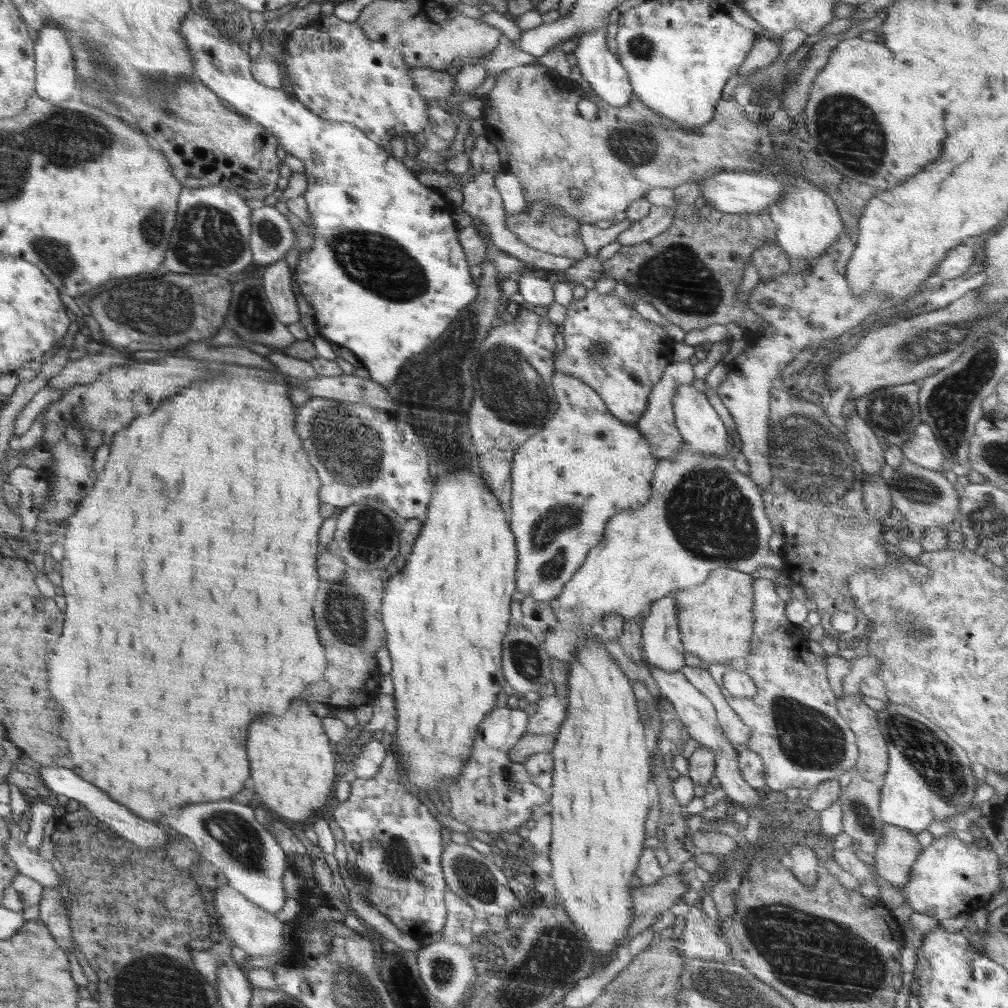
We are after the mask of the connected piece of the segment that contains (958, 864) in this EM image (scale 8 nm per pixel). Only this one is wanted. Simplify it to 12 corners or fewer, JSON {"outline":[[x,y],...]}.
{"outline":[[934,838],[902,888],[938,920],[986,908],[1003,886],[990,844]]}

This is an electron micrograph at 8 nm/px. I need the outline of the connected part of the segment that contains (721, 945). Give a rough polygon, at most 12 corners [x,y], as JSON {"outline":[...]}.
{"outline":[[690,908],[679,933],[680,956],[722,962],[730,958],[700,909]]}

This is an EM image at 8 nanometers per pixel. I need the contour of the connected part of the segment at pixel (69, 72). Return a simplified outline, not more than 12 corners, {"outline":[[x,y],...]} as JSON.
{"outline":[[54,22],[37,31],[36,96],[76,96],[75,58]]}

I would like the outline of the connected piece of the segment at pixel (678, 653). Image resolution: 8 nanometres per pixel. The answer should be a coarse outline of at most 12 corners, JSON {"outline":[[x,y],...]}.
{"outline":[[674,594],[641,622],[648,666],[678,670],[686,654]]}

